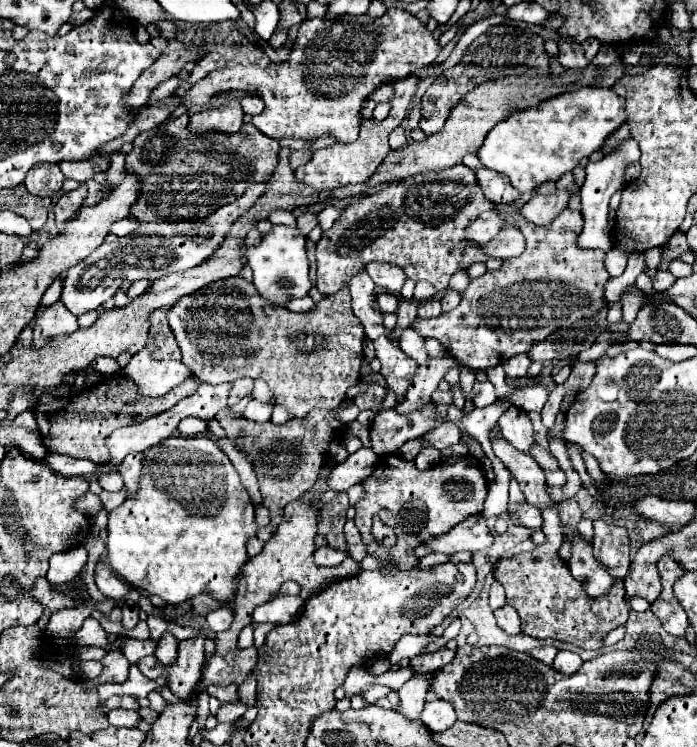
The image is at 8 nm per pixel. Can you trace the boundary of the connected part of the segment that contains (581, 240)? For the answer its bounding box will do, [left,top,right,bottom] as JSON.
[578,138,640,250]

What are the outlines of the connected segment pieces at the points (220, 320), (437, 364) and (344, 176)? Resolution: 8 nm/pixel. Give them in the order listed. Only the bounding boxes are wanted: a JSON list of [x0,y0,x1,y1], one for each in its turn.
[[168,276,364,418],[396,354,458,414],[296,76,418,190]]

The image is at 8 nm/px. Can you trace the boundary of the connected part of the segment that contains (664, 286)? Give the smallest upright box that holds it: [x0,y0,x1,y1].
[652,272,676,292]

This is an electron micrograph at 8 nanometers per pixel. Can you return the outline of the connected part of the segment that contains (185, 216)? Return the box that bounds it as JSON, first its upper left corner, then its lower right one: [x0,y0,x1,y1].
[126,114,278,222]

